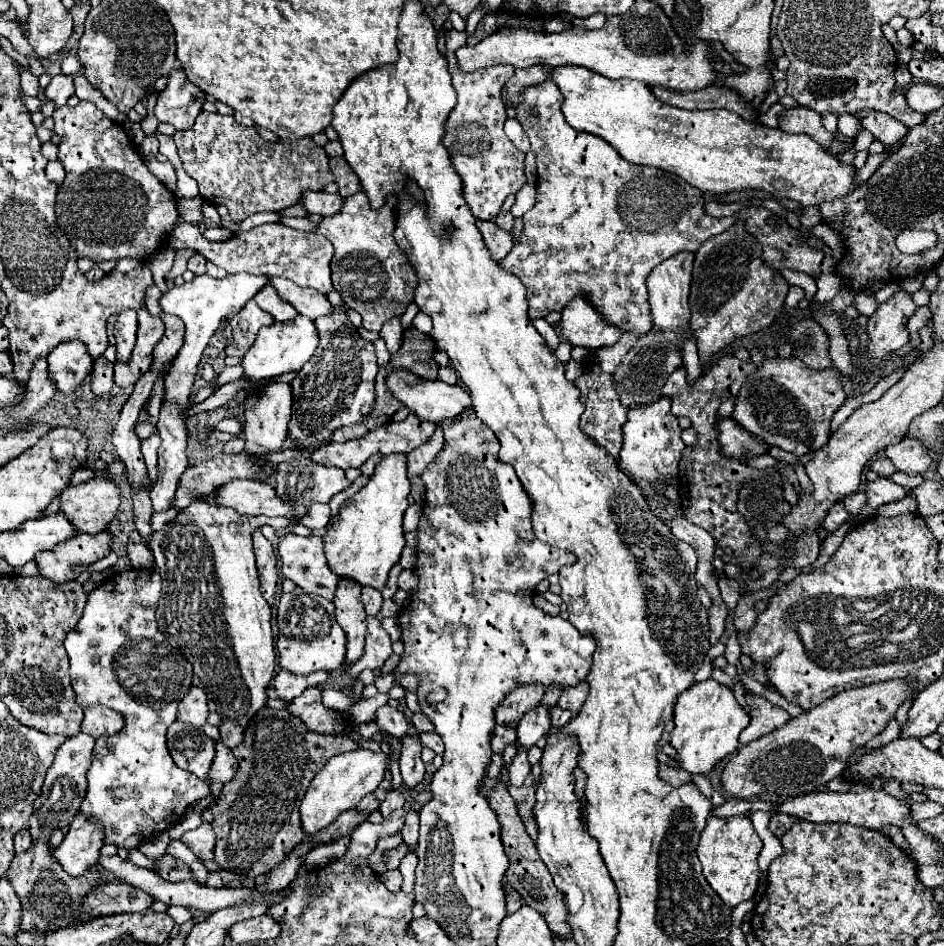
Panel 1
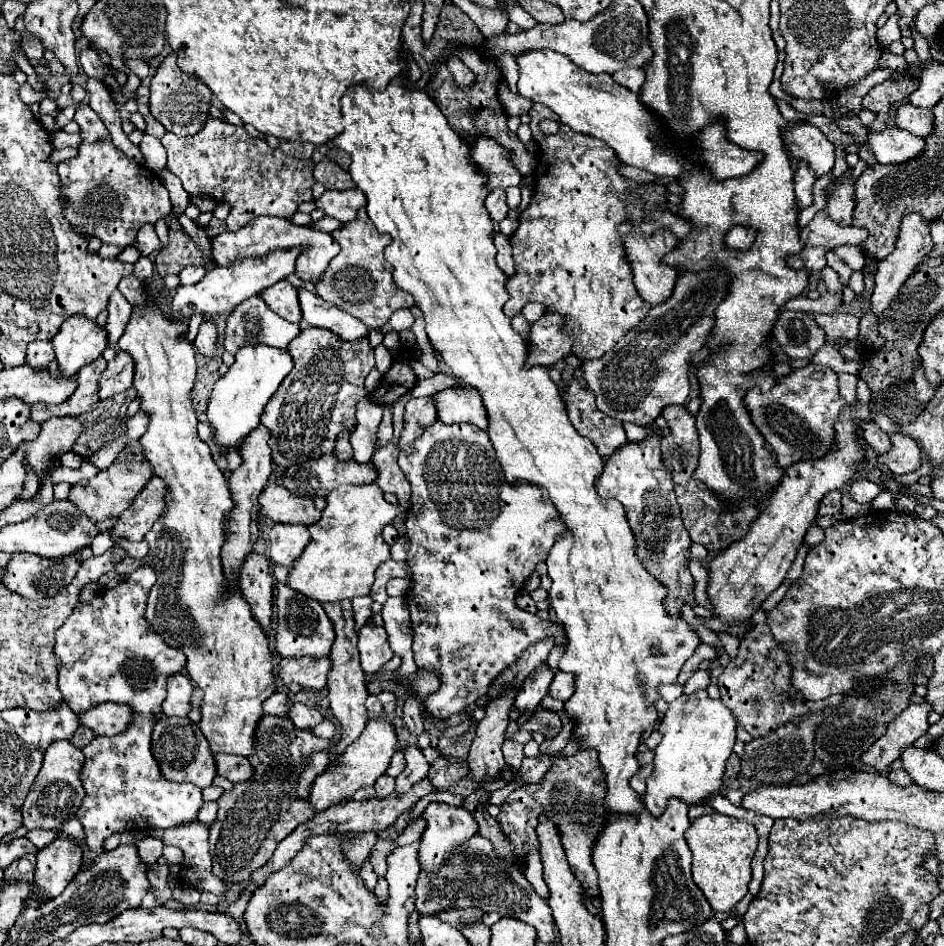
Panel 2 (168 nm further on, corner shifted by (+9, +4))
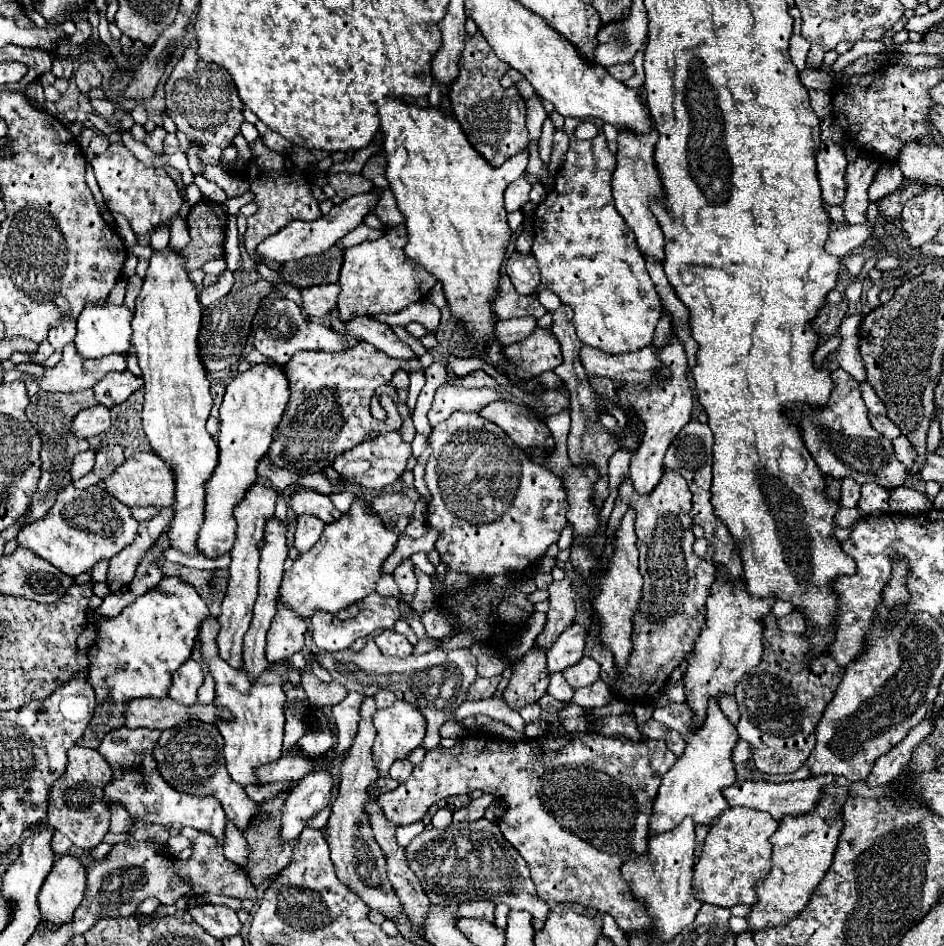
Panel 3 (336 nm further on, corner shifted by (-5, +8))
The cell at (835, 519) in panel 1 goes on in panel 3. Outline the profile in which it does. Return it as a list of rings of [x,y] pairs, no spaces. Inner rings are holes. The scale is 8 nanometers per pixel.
[[[845,478],[843,484],[841,484],[841,500],[839,500],[839,504],[845,506],[845,508],[855,508],[859,498],[861,498],[859,484],[855,480],[851,480],[851,478]]]

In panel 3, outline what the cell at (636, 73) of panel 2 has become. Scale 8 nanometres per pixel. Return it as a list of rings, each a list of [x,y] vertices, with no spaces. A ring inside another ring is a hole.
[[[619,64],[619,66],[611,66],[611,68],[607,68],[607,72],[609,72],[613,78],[621,80],[621,82],[629,80],[631,76],[635,76],[635,68],[633,68],[633,64]]]

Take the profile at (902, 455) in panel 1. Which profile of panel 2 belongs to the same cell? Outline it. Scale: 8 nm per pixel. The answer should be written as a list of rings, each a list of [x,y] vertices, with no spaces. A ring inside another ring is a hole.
[[[865,422],[863,424],[863,430],[865,430],[865,440],[869,446],[875,448],[877,454],[885,454],[891,450],[891,440],[885,432],[881,432],[881,428],[877,428],[875,422]]]

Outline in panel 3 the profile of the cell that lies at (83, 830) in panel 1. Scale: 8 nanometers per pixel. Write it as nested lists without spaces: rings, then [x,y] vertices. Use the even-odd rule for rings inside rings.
[[[69,854],[59,856],[37,896],[41,918],[49,922],[51,928],[69,922],[75,908],[83,900],[85,884],[87,884],[87,872],[81,860]]]

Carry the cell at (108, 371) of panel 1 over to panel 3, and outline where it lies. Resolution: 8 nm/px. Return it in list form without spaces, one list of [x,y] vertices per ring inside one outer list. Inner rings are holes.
[[[93,390],[87,392],[71,392],[71,394],[51,394],[51,392],[37,392],[29,406],[27,406],[27,418],[31,420],[33,428],[39,432],[39,436],[43,438],[43,448],[41,448],[41,480],[39,480],[39,488],[35,492],[35,498],[31,502],[31,512],[25,524],[29,524],[29,520],[39,520],[41,516],[47,514],[47,510],[55,504],[55,498],[59,494],[59,490],[63,486],[67,486],[71,482],[69,476],[69,468],[73,462],[73,456],[77,452],[83,452],[89,448],[87,440],[75,440],[75,436],[71,436],[71,416],[75,416],[75,412],[91,408],[99,404],[95,400]]]

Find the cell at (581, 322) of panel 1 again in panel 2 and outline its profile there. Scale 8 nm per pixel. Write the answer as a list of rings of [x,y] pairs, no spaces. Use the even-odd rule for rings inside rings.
[[[545,314],[541,316],[537,322],[531,324],[531,334],[527,336],[527,366],[525,368],[533,368],[533,366],[553,366],[557,364],[561,358],[571,354],[571,344],[573,338],[569,338],[563,332],[565,320],[559,314]]]

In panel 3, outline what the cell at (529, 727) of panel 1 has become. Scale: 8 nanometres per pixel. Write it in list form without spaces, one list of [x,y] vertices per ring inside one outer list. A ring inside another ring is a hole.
[[[571,624],[571,628],[555,640],[551,650],[547,650],[547,672],[555,674],[571,668],[583,656],[585,638],[587,630],[579,624]]]

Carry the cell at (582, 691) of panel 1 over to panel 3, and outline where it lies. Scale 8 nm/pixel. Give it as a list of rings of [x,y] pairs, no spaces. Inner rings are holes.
[[[583,656],[575,666],[567,668],[567,672],[563,672],[563,676],[573,690],[579,690],[579,688],[595,684],[599,680],[599,664],[593,658]]]

